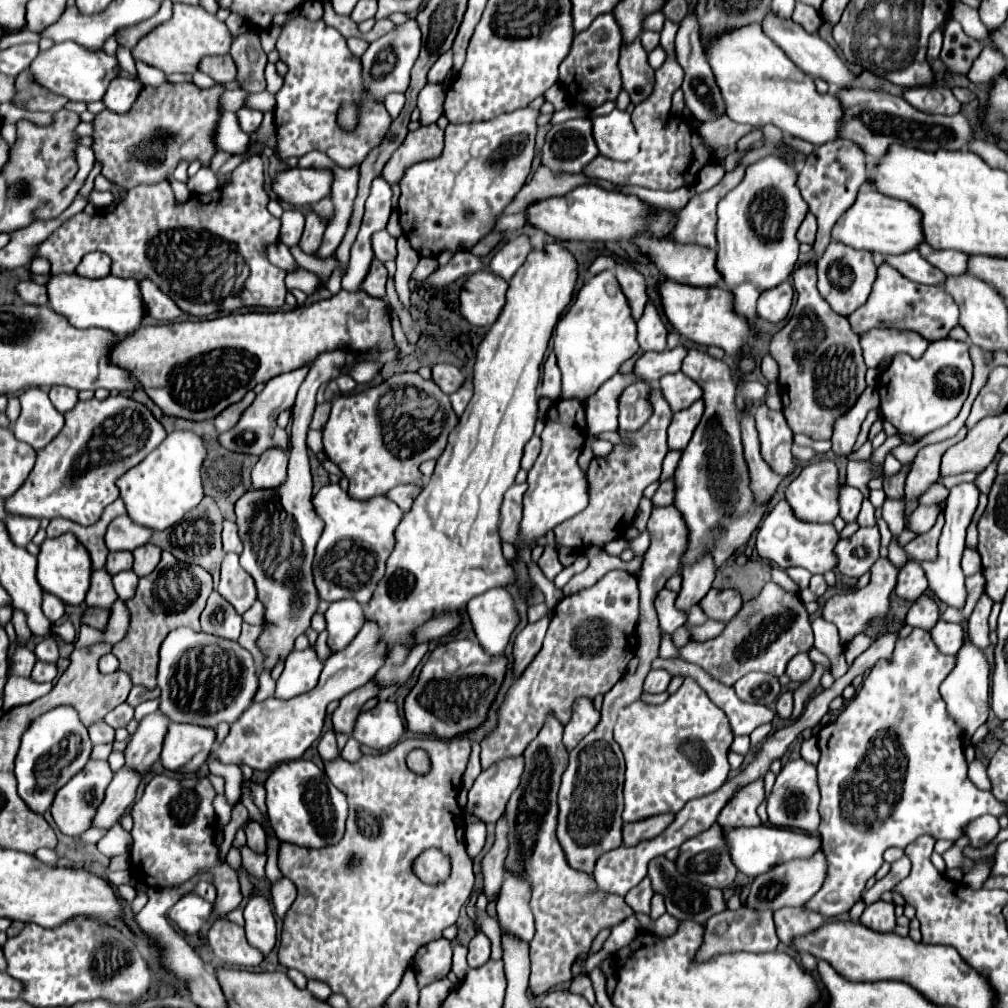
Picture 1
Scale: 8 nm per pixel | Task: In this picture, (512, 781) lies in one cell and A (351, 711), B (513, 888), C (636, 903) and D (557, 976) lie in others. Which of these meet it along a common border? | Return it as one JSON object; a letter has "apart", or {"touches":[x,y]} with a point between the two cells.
{"A":"apart","B":"apart","C":"apart","D":{"touches":[517,785]}}

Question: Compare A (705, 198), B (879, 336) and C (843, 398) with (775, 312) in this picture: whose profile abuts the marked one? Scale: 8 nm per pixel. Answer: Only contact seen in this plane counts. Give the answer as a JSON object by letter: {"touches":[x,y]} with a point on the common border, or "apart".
{"A":"apart","B":"apart","C":{"touches":[793,300]}}

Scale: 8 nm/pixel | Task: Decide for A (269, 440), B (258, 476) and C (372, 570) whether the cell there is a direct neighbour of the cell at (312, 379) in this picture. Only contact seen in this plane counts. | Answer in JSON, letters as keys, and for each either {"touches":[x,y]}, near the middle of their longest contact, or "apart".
{"A":{"touches":[299,387]},"B":{"touches":[282,482]},"C":{"touches":[316,544]}}

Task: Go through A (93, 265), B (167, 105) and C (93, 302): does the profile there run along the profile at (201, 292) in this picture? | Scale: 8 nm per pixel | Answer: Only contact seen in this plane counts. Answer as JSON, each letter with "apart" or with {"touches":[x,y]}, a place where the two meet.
{"A":{"touches":[95,251]},"B":{"touches":[147,184]},"C":{"touches":[123,277]}}

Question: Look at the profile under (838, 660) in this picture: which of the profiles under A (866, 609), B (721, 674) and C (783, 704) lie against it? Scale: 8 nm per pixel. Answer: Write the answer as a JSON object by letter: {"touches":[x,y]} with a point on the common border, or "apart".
{"A":{"touches":[836,629]},"B":{"touches":[812,633]},"C":"apart"}

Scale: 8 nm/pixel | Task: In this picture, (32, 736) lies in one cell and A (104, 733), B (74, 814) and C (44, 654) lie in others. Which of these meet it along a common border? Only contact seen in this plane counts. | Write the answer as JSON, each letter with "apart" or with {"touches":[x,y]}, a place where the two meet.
{"A":{"touches":[89,736]},"B":{"touches":[67,783]},"C":"apart"}

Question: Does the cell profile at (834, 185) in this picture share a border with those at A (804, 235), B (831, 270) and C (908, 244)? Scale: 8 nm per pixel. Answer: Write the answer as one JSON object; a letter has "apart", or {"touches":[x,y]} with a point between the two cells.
{"A":{"touches":[817,225]},"B":{"touches":[823,252]},"C":{"touches":[842,214]}}

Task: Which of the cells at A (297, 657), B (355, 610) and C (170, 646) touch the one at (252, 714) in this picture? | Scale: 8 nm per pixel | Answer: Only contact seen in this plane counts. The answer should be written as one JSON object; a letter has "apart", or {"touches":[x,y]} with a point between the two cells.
{"A":{"touches":[305,691]},"B":{"touches":[350,642]},"C":{"touches":[242,714]}}

